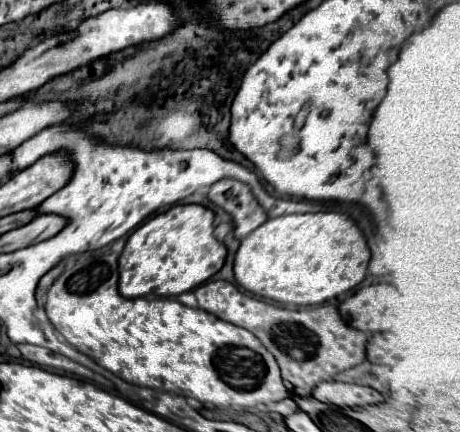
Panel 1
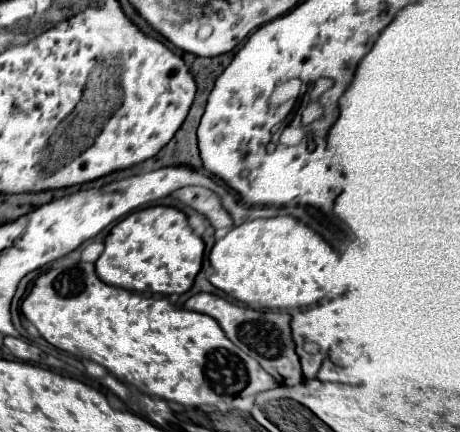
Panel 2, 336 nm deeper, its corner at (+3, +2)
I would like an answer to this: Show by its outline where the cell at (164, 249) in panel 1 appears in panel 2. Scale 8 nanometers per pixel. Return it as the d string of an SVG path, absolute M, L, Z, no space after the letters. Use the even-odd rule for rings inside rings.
M165 205L139 209L121 219L105 237L105 251L95 261L101 281L127 291L149 291L159 295L187 293L201 269L205 243L187 225L183 211Z

